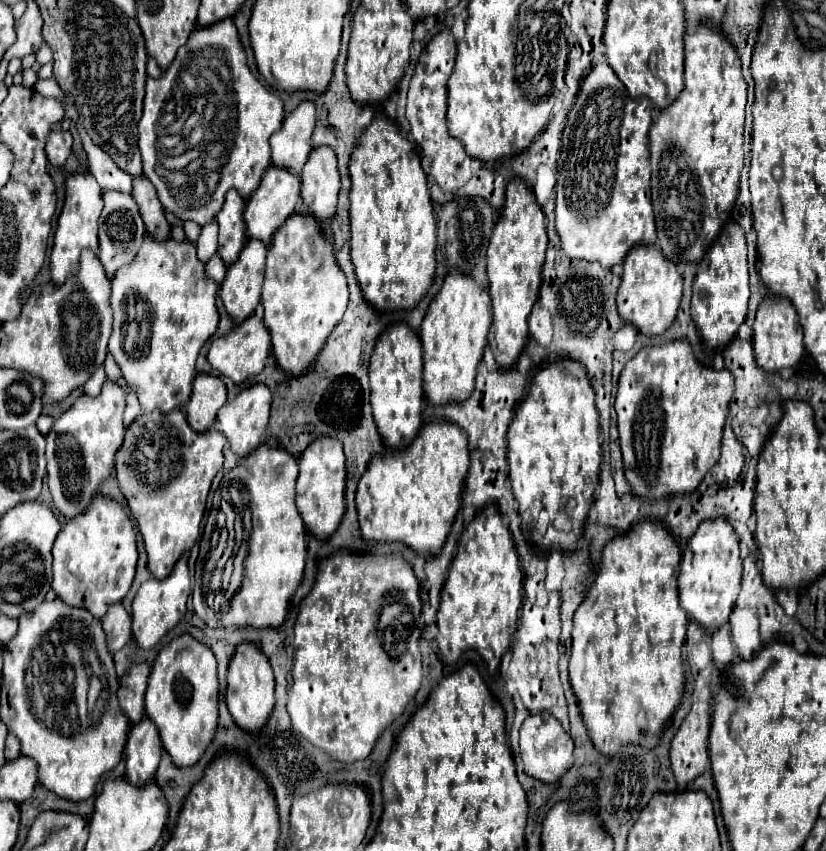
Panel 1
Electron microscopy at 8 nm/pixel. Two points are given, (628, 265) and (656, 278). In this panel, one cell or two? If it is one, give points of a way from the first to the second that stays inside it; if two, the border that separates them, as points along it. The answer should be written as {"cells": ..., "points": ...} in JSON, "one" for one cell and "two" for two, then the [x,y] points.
{"cells":"one","points":[[629,290],[658,282]]}

